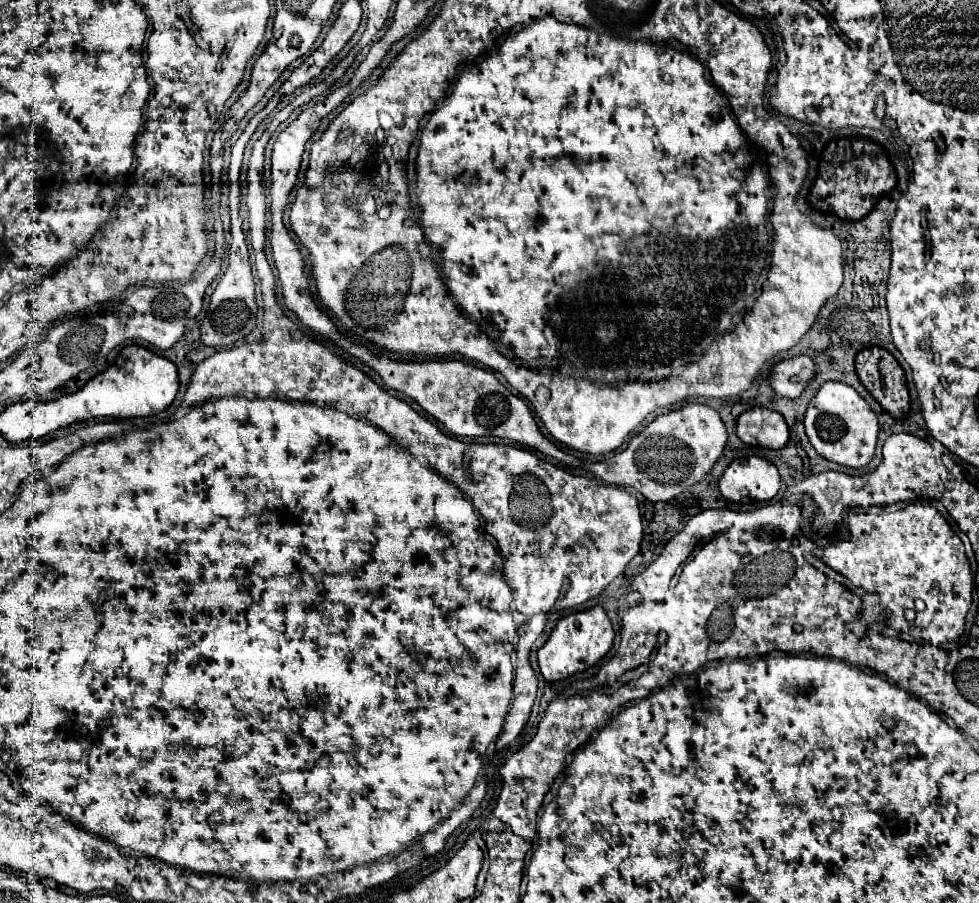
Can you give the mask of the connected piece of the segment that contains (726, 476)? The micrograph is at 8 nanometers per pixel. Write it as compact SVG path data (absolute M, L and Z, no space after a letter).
M750 456L742 462L734 460L720 478L720 492L726 500L740 502L740 490L748 490L748 496L752 500L772 500L780 490L778 468L772 462L768 462L766 458L760 458L760 456Z

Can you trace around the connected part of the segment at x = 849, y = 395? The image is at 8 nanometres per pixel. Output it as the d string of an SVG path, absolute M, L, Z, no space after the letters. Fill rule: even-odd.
M824 382L818 388L804 414L804 428L810 444L826 460L850 468L862 468L874 456L878 440L878 418L868 402L844 382Z

